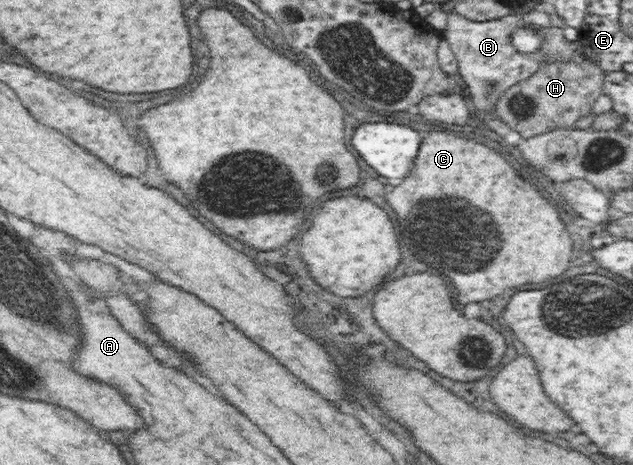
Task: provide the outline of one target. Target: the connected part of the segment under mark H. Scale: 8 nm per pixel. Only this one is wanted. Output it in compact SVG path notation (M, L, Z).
M585 57L541 65L528 79L516 81L515 85L502 91L493 110L495 115L512 130L518 131L524 139L531 139L552 129L575 128L592 117L592 104L599 99L599 95L604 95L605 75L600 65Z

